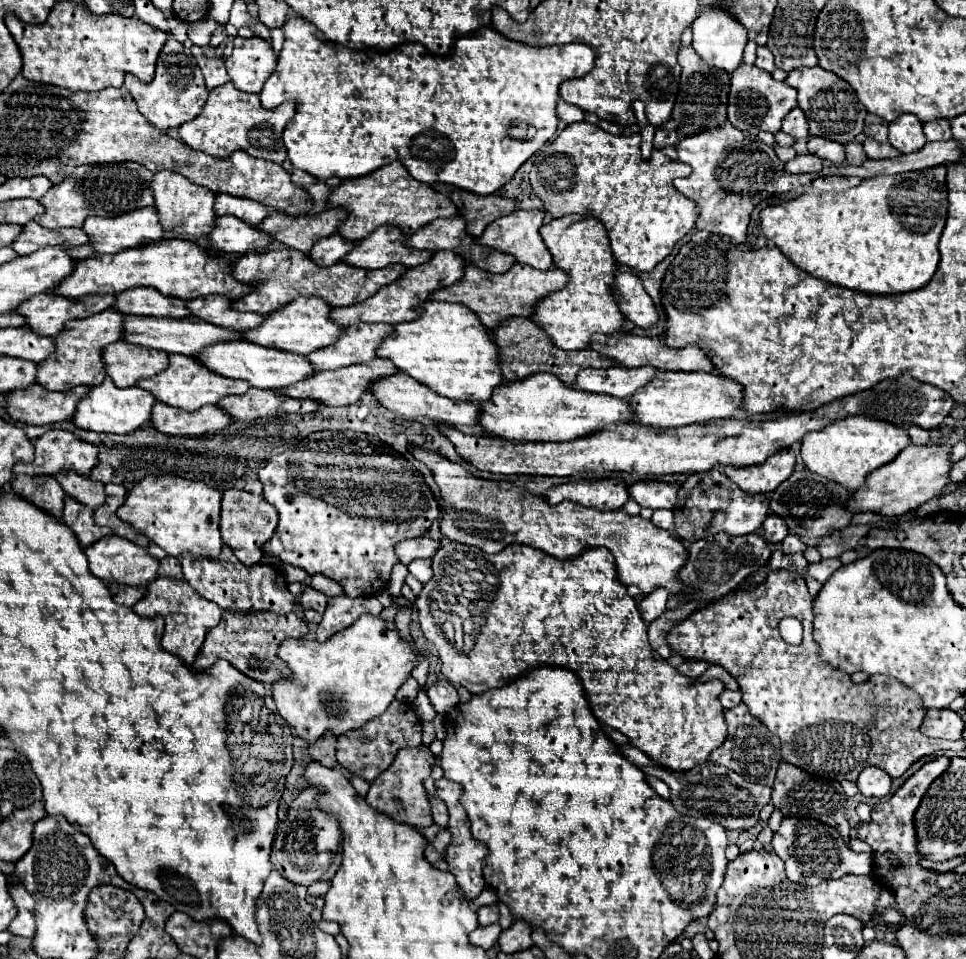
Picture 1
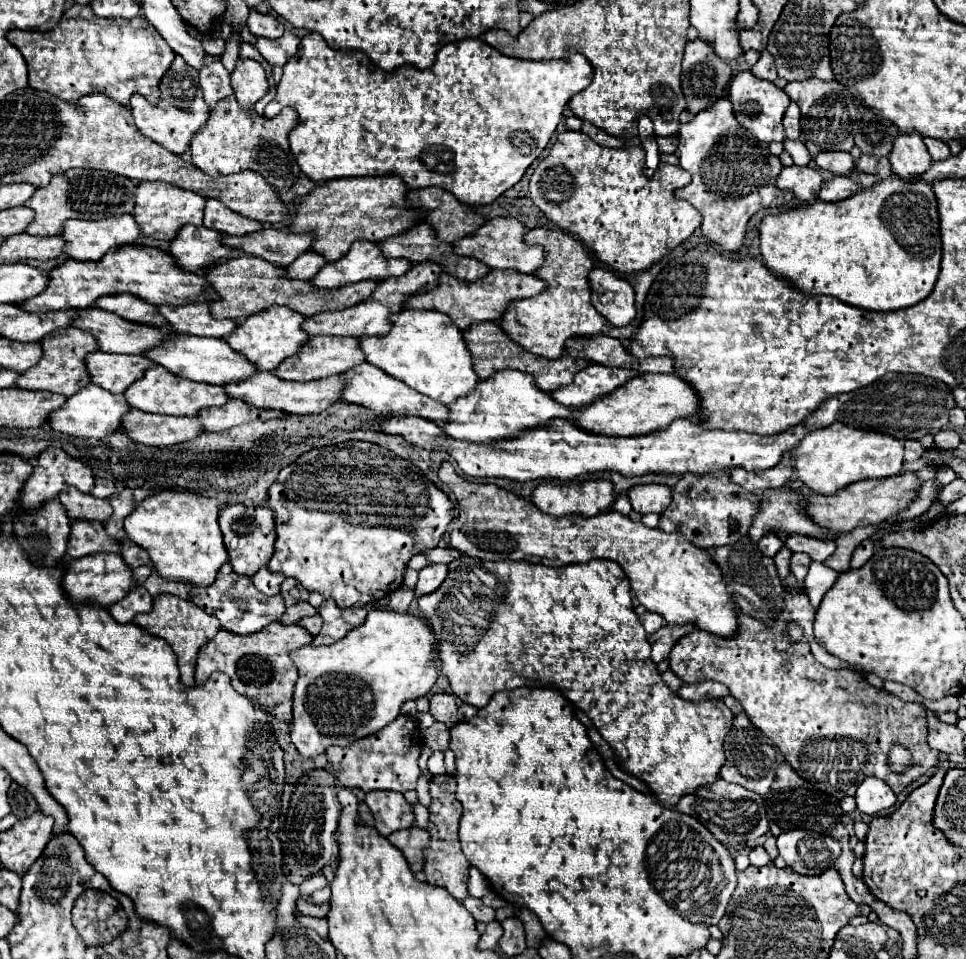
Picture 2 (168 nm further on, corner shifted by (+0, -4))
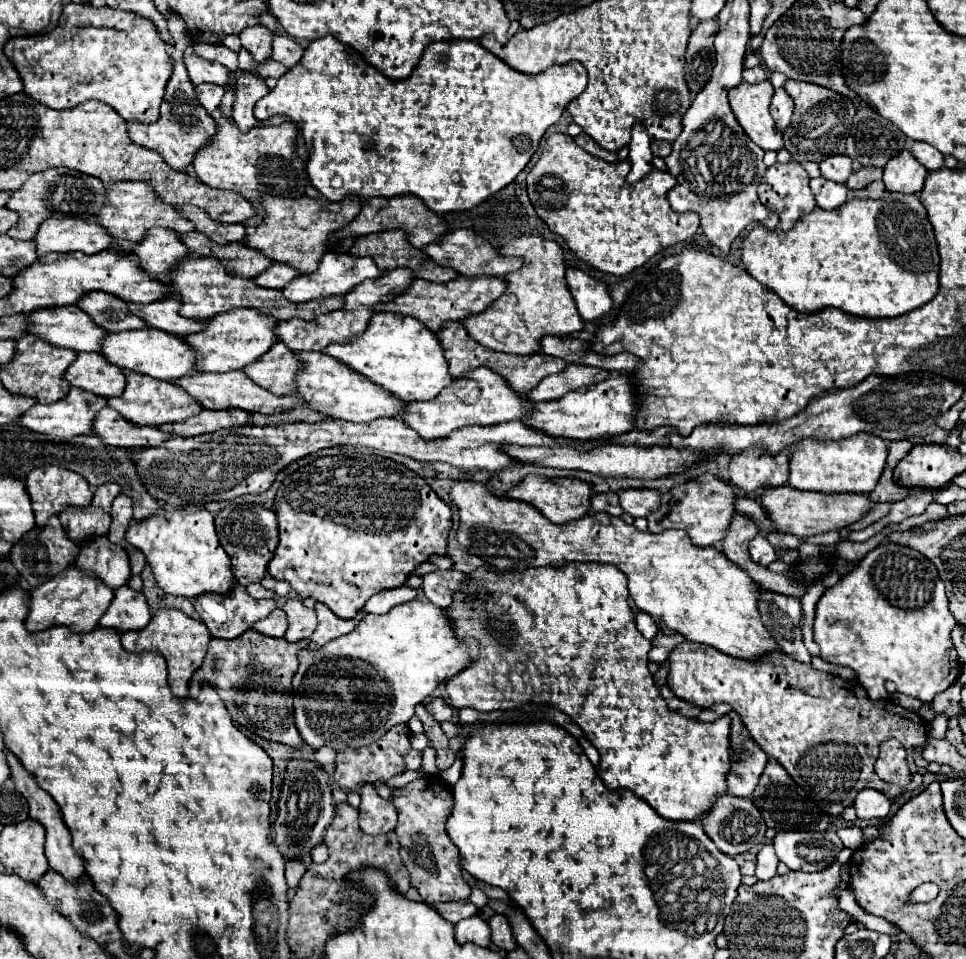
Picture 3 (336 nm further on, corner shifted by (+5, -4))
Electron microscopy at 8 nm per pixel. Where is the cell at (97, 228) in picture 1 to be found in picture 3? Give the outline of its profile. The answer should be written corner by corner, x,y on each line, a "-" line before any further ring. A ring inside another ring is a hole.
50,217
40,223
34,243
38,255
46,255
48,251
50,253
82,251
86,255
94,255
100,253
102,249
108,249
112,239
96,223
88,223
84,219
74,217
66,219

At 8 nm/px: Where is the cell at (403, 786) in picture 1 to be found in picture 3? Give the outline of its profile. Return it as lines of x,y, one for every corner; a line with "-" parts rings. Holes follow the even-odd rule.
370,783
366,787
360,787
362,803
358,807
360,811
360,829
368,835
380,835
388,833
396,827
396,811
394,805
388,799
382,799

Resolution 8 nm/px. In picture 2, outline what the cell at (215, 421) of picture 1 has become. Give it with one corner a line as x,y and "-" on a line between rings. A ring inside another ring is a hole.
131,409
123,417
123,431
137,443
153,447
169,447
175,443
193,441
203,433
203,427
199,427
197,415
169,417
169,415
155,415

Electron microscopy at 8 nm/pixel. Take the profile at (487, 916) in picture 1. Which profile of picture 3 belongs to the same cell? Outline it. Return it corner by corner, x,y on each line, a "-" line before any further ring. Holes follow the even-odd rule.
452,901
452,903
434,903
432,909
438,911
438,915
442,915
448,923
456,925
458,921
472,917
478,913
478,909
470,903
470,901

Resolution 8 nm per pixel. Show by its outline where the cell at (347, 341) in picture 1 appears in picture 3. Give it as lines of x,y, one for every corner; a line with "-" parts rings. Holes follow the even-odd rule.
280,341
274,343
274,347
266,355
262,355
262,359
246,365
242,371
248,379
252,379
256,385
274,395
294,395
298,359

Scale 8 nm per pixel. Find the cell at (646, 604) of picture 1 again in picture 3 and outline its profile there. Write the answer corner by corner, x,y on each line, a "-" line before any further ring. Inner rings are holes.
640,613
640,615
636,617
636,627
638,627
638,631
642,633
642,637
646,637
646,639
654,639
654,635
658,633
658,625
656,625
654,619
652,619
650,615
646,615
646,613

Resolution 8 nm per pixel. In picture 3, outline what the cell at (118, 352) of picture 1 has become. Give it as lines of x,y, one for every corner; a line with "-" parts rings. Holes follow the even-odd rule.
78,353
76,361
66,369
64,379
76,389
106,399
122,395
126,385
122,369
110,365
100,353

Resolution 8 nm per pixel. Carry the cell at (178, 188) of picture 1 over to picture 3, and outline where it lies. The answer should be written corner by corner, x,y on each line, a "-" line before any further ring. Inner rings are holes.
120,181
120,183
108,185
106,187
106,205
102,205
102,211
98,211
98,215
94,215
94,221
100,227
104,227
110,237
128,239
134,243
144,239
144,233
154,225
172,229
176,233
194,231
194,225
188,219
184,219
172,205
162,203
156,197
156,193
152,191
152,187
148,187
148,183
144,183
144,181

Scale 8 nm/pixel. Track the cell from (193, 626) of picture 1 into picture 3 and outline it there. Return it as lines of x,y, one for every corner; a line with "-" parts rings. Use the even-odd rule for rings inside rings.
160,609
154,613
148,627
144,627
142,631
128,631
126,635
122,635
122,647
128,653
152,651
152,653
162,655
168,665
170,691
176,697
188,697
188,681
192,679
194,671
202,665
210,639
212,639
212,635
202,621
194,621
178,609

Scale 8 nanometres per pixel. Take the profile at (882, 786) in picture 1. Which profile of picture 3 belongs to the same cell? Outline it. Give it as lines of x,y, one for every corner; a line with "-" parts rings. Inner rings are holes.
864,789
862,793
858,793
858,797
854,801
858,819
866,819
866,821
868,819
884,819
890,811
890,805
892,805
892,801
874,789

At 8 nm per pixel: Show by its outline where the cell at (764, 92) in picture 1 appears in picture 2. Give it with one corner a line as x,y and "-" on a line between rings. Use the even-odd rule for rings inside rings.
739,71
729,85
729,101
733,105
739,125
743,125
751,135
755,135
759,141
765,141
765,143
771,143
771,141
783,143
785,133
783,133
781,119
791,103
791,99
783,89
777,89
771,81
755,79
751,71

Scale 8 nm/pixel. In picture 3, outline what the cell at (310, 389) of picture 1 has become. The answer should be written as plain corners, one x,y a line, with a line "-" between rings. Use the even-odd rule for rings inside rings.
228,371
228,373
194,373
194,375
184,375
182,379
176,379
172,381
174,385
182,387
188,395
192,395
196,399
196,403
202,405
202,409
212,409
212,411
220,411
220,409
244,409
244,411
258,411
258,413
266,413
266,415
272,415
272,413
280,413
280,411
286,411
294,405
300,405
304,403
298,395
292,395
292,397
278,397
278,395
272,395
270,391
264,391
262,387
254,385
242,371

